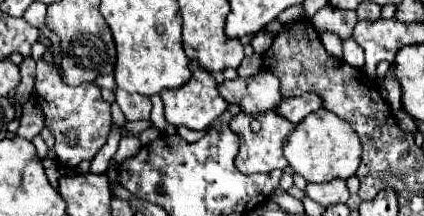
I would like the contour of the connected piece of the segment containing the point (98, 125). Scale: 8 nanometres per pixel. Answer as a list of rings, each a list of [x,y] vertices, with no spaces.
[[[42,59],[36,63],[36,101],[46,115],[46,127],[50,127],[56,137],[54,149],[58,161],[68,167],[78,167],[82,161],[92,161],[94,155],[104,147],[112,127],[110,103],[102,99],[100,89],[94,83],[68,87],[54,65],[48,65]]]

